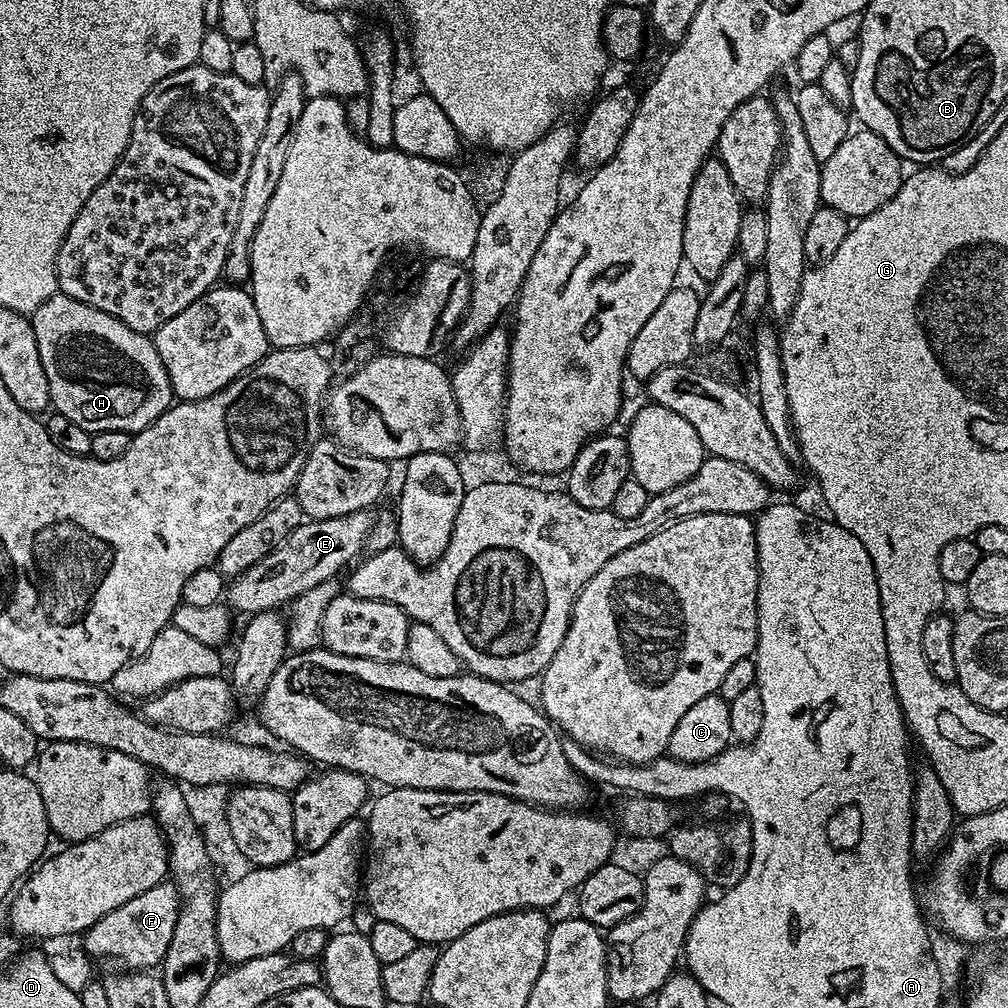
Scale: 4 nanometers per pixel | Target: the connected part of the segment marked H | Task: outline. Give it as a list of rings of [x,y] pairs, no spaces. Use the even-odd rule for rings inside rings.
[[[63,294],[42,302],[38,310],[30,313],[30,319],[34,338],[38,338],[38,355],[46,370],[46,382],[50,382],[51,407],[70,418],[70,422],[82,426],[82,430],[90,433],[122,430],[135,434],[153,424],[167,408],[172,407],[174,397],[170,374],[166,374],[166,366],[162,366],[162,358],[158,358],[156,341],[151,335],[130,330],[130,326],[118,322],[118,318]]]

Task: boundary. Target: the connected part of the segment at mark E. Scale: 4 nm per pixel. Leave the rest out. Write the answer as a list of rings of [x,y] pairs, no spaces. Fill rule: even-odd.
[[[365,510],[338,518],[308,520],[300,524],[298,530],[291,532],[283,544],[266,554],[262,562],[254,562],[250,570],[235,577],[227,585],[227,603],[237,613],[240,611],[244,612],[243,614],[280,610],[291,605],[292,601],[298,599],[306,590],[337,577],[340,571],[343,573],[361,555],[360,551],[365,551],[374,523],[372,514],[371,511]]]

